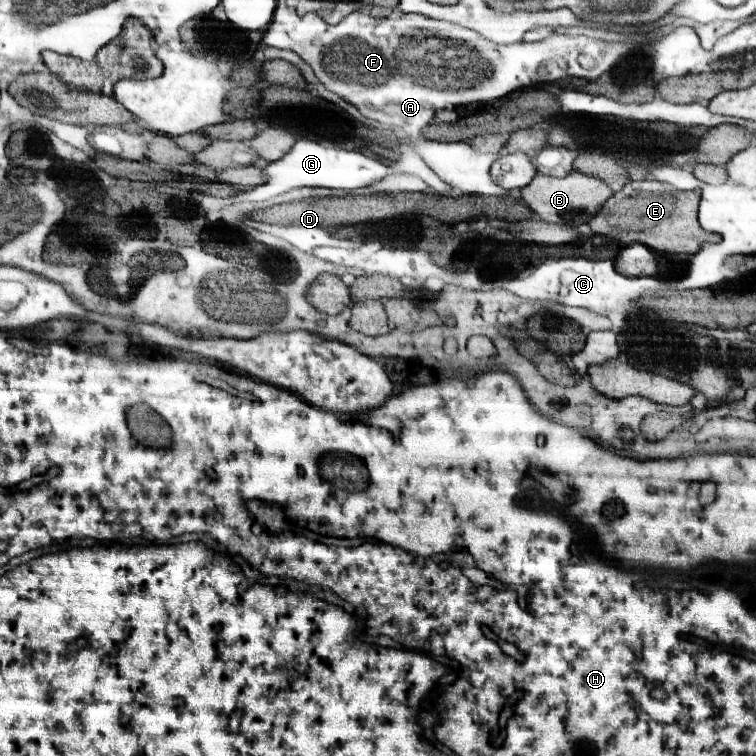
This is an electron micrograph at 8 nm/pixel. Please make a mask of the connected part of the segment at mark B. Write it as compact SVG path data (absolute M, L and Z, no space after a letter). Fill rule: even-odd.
M578 170L570 172L564 178L536 174L536 178L528 186L522 188L524 202L538 214L540 220L554 222L554 224L566 224L566 226L574 226L574 224L578 226L578 224L588 222L612 194L614 190L606 182L594 176L586 176Z

